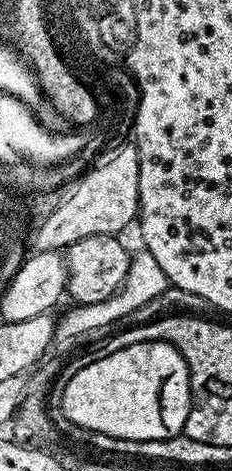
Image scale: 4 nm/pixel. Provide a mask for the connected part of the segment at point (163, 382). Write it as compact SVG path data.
M150 340L148 343L133 344L107 357L93 361L65 385L63 413L73 425L84 432L107 435L113 439L167 439L183 434L183 426L191 412L191 374L181 353L165 340Z

